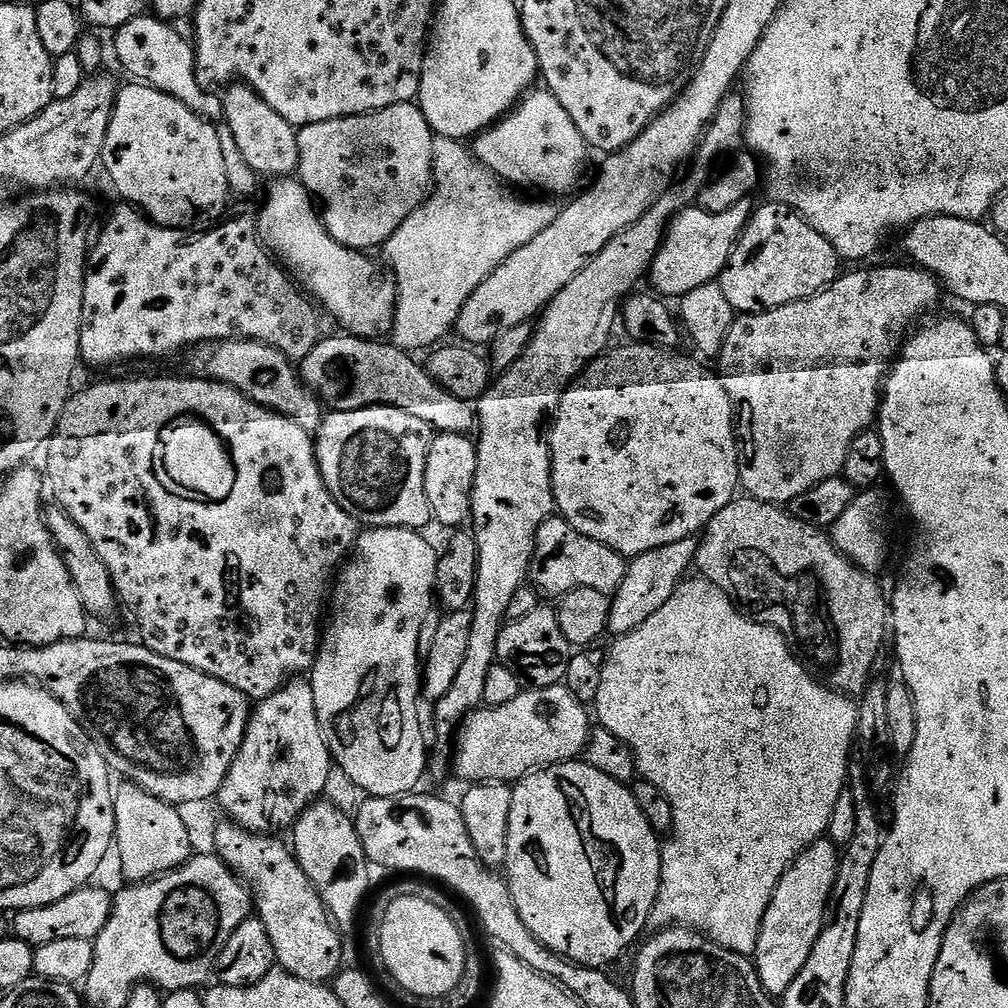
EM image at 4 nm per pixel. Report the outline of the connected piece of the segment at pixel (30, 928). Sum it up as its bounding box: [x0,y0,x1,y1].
[10,886,113,949]

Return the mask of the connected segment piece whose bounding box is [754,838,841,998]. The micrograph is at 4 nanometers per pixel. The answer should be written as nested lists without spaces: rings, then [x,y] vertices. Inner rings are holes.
[[[827,838],[816,840],[789,866],[786,874],[778,882],[776,893],[772,895],[770,906],[766,910],[766,918],[762,918],[762,930],[758,934],[758,946],[754,953],[756,973],[773,998],[782,998],[786,990],[790,990],[790,982],[802,974],[802,966],[806,966],[806,958],[810,958],[810,950],[814,950],[814,942],[818,942],[818,934],[824,929],[824,919],[828,916],[830,894],[834,890],[834,878],[838,878],[841,849]]]

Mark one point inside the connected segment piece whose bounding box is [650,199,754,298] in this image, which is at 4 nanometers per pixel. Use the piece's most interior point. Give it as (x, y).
(698, 245)

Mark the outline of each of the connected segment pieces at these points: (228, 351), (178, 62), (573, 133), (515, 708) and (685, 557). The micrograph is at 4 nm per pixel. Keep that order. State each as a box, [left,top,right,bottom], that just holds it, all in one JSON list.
[[187,338,326,434],[116,14,224,122],[474,91,590,197],[454,684,590,782],[608,536,700,637]]

